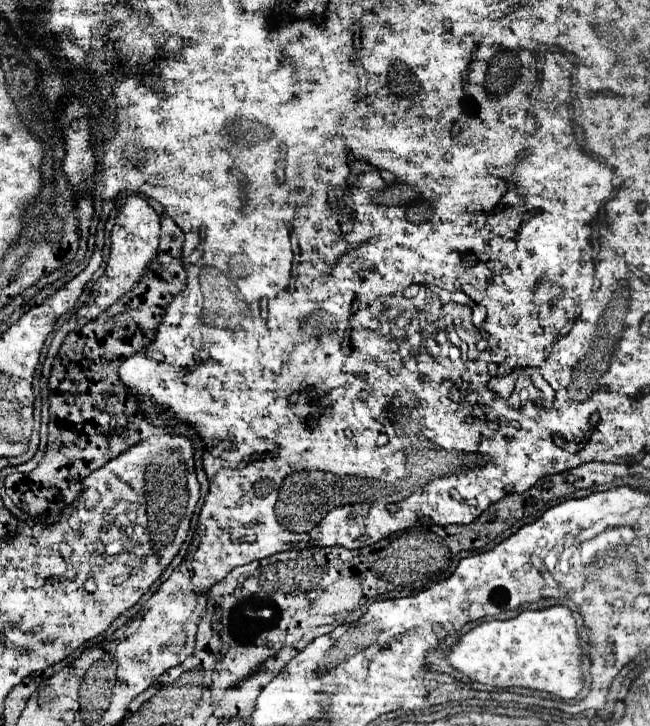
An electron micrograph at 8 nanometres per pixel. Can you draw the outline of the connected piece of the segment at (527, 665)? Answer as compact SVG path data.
M560 604L542 610L522 610L510 620L482 622L448 648L446 660L470 680L498 690L518 686L548 692L568 702L584 688L582 640L578 638L572 610Z

